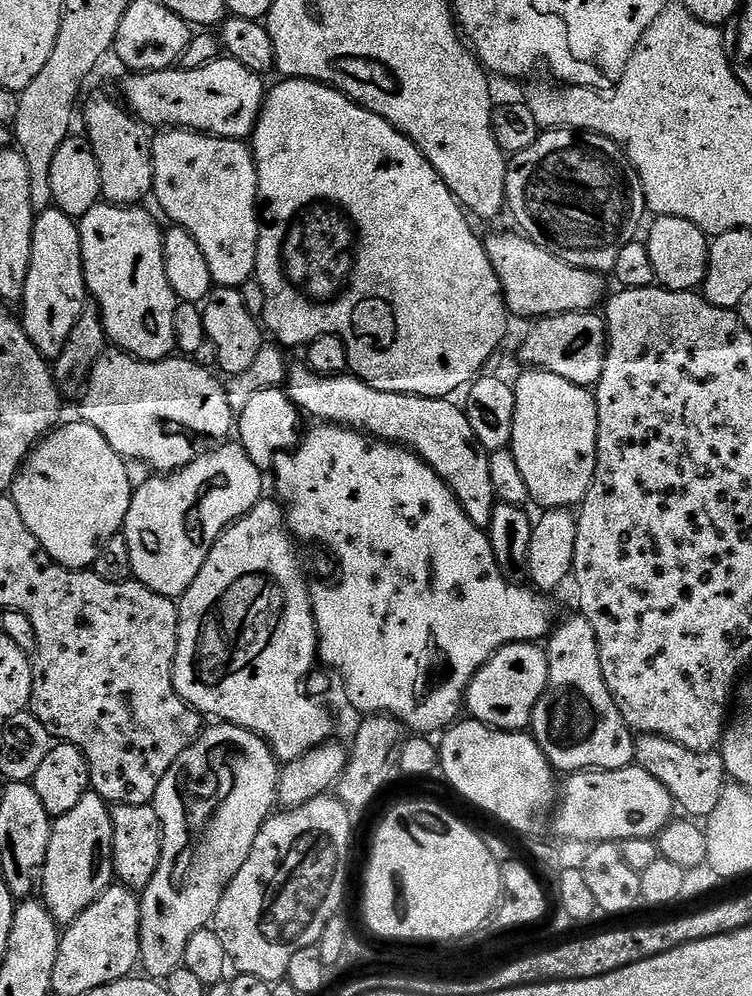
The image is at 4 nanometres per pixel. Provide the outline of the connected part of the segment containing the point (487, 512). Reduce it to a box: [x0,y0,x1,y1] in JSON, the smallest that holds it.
[286,362,497,529]

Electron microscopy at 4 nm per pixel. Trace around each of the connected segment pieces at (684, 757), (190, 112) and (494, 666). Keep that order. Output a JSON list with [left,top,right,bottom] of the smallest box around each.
[[635,735,726,818],[123,58,266,141],[466,642,547,732]]

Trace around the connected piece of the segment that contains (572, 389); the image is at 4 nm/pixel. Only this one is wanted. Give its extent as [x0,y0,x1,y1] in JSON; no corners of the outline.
[510,370,598,510]

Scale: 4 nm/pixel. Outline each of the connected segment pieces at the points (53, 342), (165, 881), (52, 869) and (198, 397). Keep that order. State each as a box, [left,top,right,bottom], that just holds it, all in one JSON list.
[[22,206,86,358],[139,722,280,977],[38,790,113,924],[79,350,234,474]]

